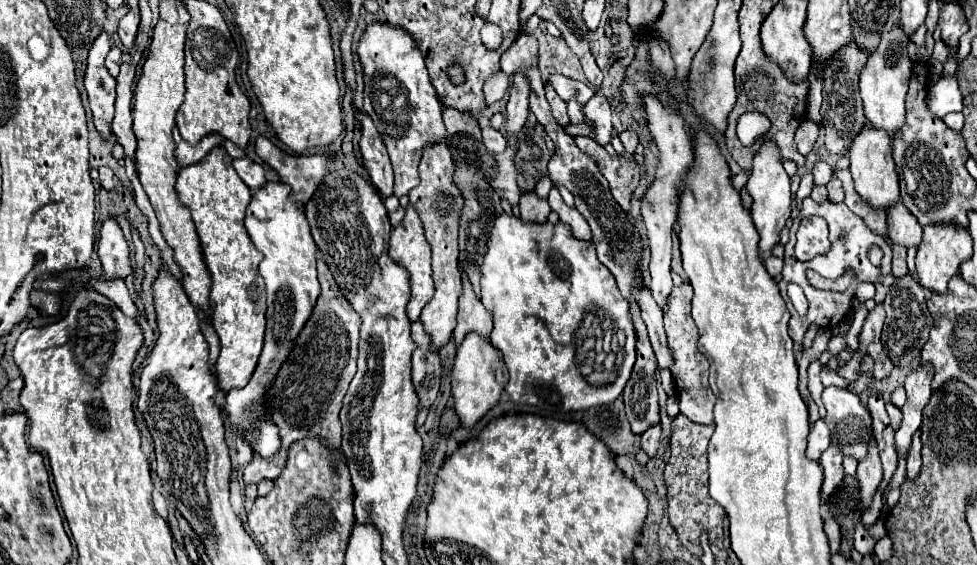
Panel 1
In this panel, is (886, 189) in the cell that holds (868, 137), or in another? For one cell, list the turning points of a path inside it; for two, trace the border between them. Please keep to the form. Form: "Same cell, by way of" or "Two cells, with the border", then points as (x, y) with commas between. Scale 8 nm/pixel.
Same cell, by way of (887, 188)

